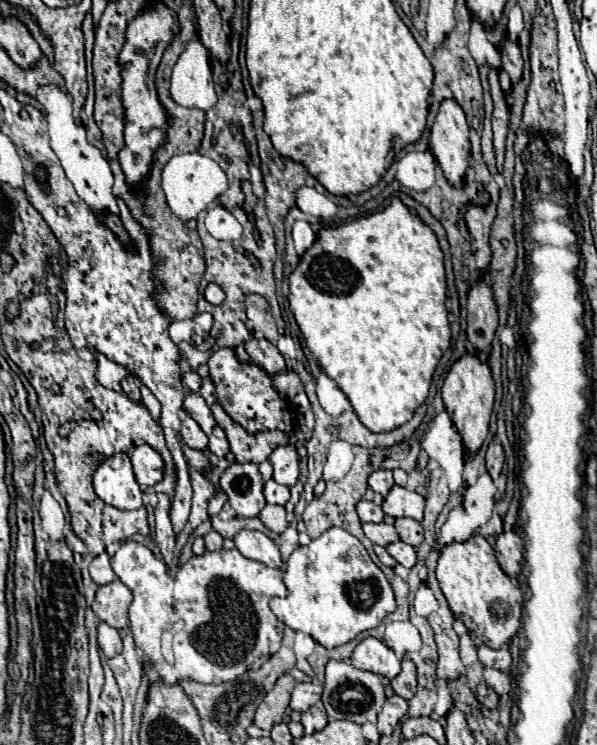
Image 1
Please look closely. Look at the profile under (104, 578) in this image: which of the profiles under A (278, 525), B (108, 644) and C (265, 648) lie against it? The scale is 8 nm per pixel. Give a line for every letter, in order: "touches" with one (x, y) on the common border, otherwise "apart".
A: apart
B: apart
C: touches (112, 568)

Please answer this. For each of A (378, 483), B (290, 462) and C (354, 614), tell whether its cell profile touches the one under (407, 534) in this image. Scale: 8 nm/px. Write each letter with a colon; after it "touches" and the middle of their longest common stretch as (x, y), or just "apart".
A: apart
B: apart
C: apart

